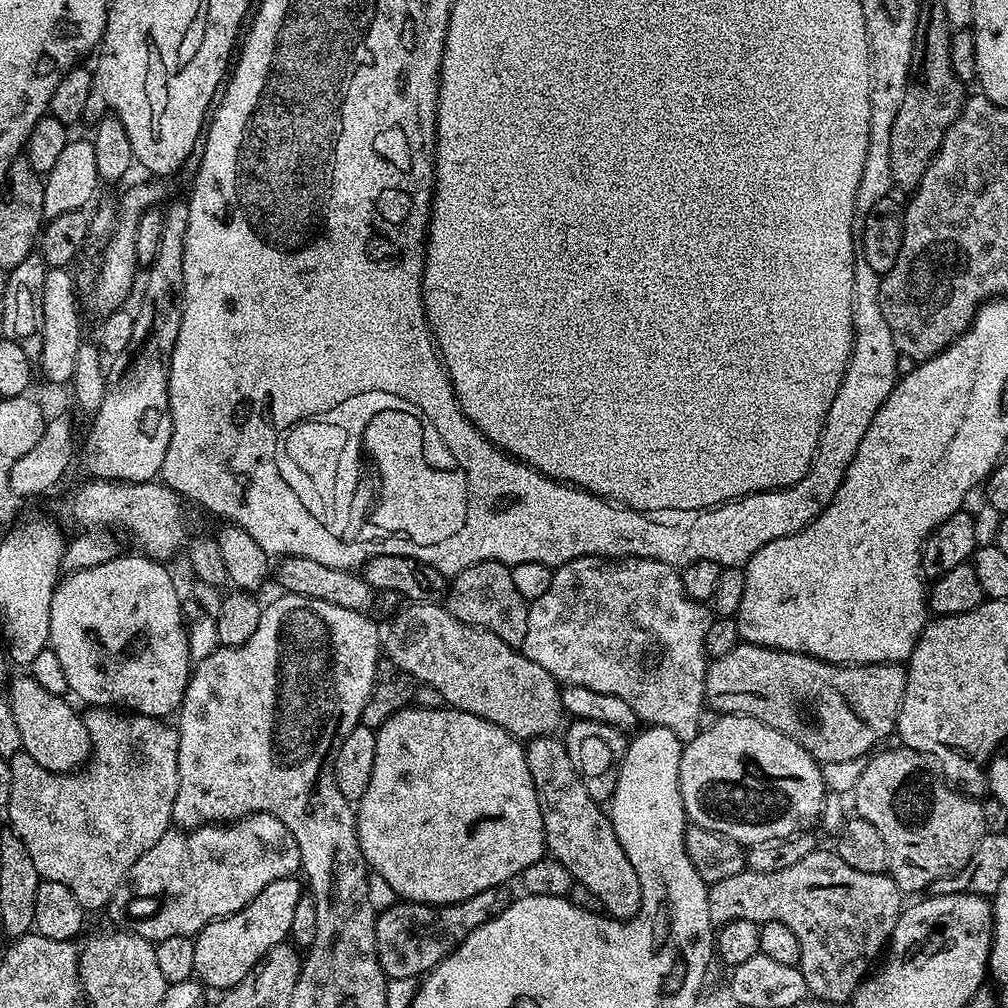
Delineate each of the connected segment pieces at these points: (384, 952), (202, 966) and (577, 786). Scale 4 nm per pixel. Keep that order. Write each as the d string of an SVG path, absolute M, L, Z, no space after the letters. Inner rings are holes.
M500 885L482 890L481 893L458 903L433 905L401 901L383 909L376 918L376 957L385 977L388 980L410 980L431 972L478 926L493 920L502 910L509 908L514 899L513 893L510 894L509 890L507 885Z
M296 876L278 878L278 882L270 882L258 898L254 898L242 910L238 910L229 916L221 916L220 919L210 922L201 932L194 937L194 976L205 989L220 988L227 990L238 986L246 974L254 971L256 963L263 958L274 946L285 943L289 939L288 931L290 922L294 918L294 909L298 906L298 898L302 895L299 879Z
M535 736L527 741L524 749L526 766L530 766L530 778L534 778L534 790L538 794L538 806L542 810L544 843L551 859L569 871L573 881L586 890L598 894L604 912L613 920L628 920L636 915L642 902L642 886L626 850L614 834L614 826L601 805L582 786L570 754L566 754L563 739L551 736Z

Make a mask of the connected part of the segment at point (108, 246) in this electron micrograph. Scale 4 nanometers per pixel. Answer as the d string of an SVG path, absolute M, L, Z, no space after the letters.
M152 183L156 184L136 184L133 188L126 189L124 197L121 198L120 204L118 203L116 227L112 229L112 235L102 245L104 253L100 256L100 269L96 272L96 289L92 292L92 300L96 303L100 314L115 313L119 309L116 307L132 292L132 283L135 282L136 271L138 271L135 254L136 227L144 212L165 203L164 188L160 185L163 183Z

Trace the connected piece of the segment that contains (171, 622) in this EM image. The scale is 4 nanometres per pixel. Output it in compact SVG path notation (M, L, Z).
M143 554L115 556L110 562L102 562L102 566L90 566L81 572L65 575L56 585L56 593L50 602L50 634L49 645L58 654L62 662L62 670L66 674L69 693L80 700L85 700L85 705L98 708L111 708L113 710L127 710L132 714L141 716L154 716L168 718L175 713L184 701L184 691L188 685L190 675L190 661L188 659L188 630L186 627L186 613L182 607L182 595L176 589L172 576L167 572L165 565L159 560L150 560Z

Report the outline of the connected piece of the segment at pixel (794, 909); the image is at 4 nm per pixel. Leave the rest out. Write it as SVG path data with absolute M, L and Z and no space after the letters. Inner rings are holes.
M817 850L806 854L806 858L801 858L794 866L789 866L787 870L777 870L775 874L758 874L745 870L730 878L722 878L722 882L709 887L708 901L710 918L716 926L729 924L735 920L749 920L758 925L766 922L783 922L785 926L790 926L790 930L794 930L794 934L798 937L798 946L802 946L802 957L806 958L806 964L808 960L806 975L812 982L816 980L859 982L865 979L873 971L878 957L891 941L894 926L906 904L900 887L895 884L891 876L882 872L862 874L862 870L846 866L846 862L842 862L842 858L832 850L828 852Z

